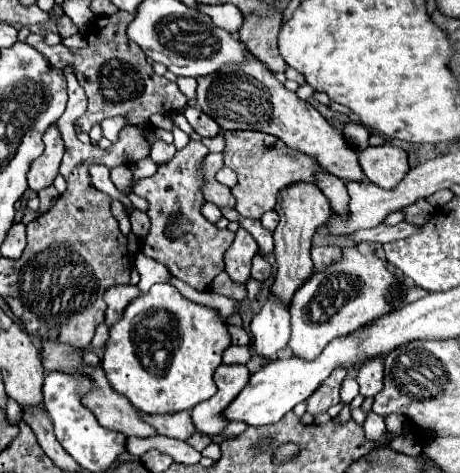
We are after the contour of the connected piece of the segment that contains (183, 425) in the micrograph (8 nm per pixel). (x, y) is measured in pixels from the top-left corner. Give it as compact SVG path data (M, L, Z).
M178 411L178 413L164 413L164 415L148 415L140 413L142 421L152 425L158 435L172 437L172 439L188 439L194 435L194 423L190 419L188 411Z

